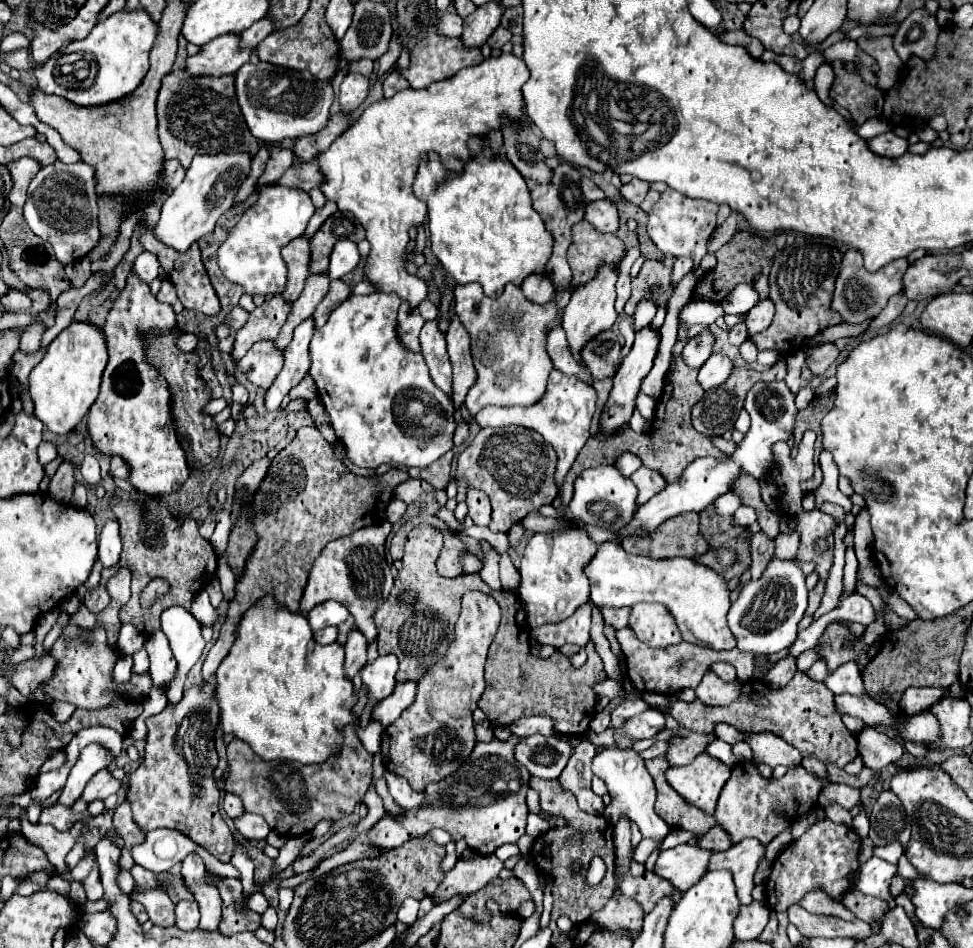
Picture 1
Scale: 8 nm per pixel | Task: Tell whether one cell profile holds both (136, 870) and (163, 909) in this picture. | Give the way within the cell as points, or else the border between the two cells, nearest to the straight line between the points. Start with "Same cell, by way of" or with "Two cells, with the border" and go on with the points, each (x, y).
Two cells, with the border (134, 886), (140, 889), (165, 887)

